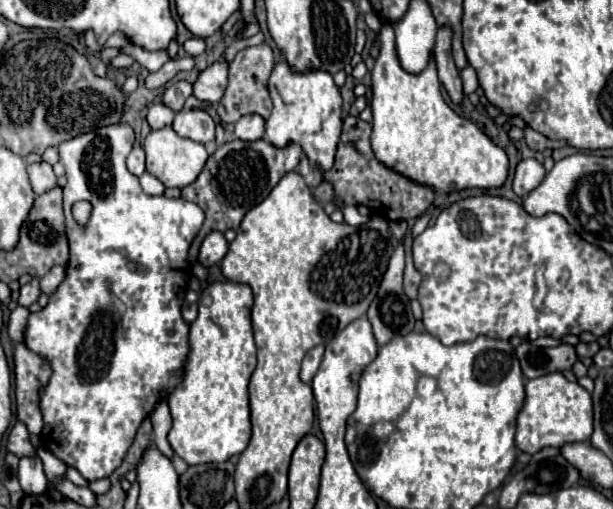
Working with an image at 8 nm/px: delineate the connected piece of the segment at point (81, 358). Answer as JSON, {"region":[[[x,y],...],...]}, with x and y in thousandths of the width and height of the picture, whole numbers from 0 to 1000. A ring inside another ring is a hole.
{"region":[[[189,242],[104,277],[95,289],[98,320],[108,328],[111,348],[104,367],[104,422],[114,513],[104,556],[82,580],[69,611],[49,615],[39,654],[39,678],[72,701],[85,725],[78,752],[62,768],[62,796],[72,819],[65,870],[111,917],[127,921],[144,945],[179,937],[196,917],[232,823],[254,800],[258,776],[264,768],[277,772],[294,752],[307,694],[307,639],[297,623],[281,623],[281,662],[274,662],[274,654],[261,654],[261,662],[209,662],[209,646],[196,639],[202,607],[196,607],[196,591],[189,591],[183,568],[176,568],[176,536],[196,528],[196,521],[248,521],[248,513],[254,513],[254,521],[307,528],[307,485],[333,438],[333,415],[320,399],[297,387],[248,387],[228,371],[225,348],[206,332],[206,308],[215,285],[215,250],[209,242]],[[134,391],[150,399],[150,422],[140,446],[131,446],[117,426],[117,403]]]}

